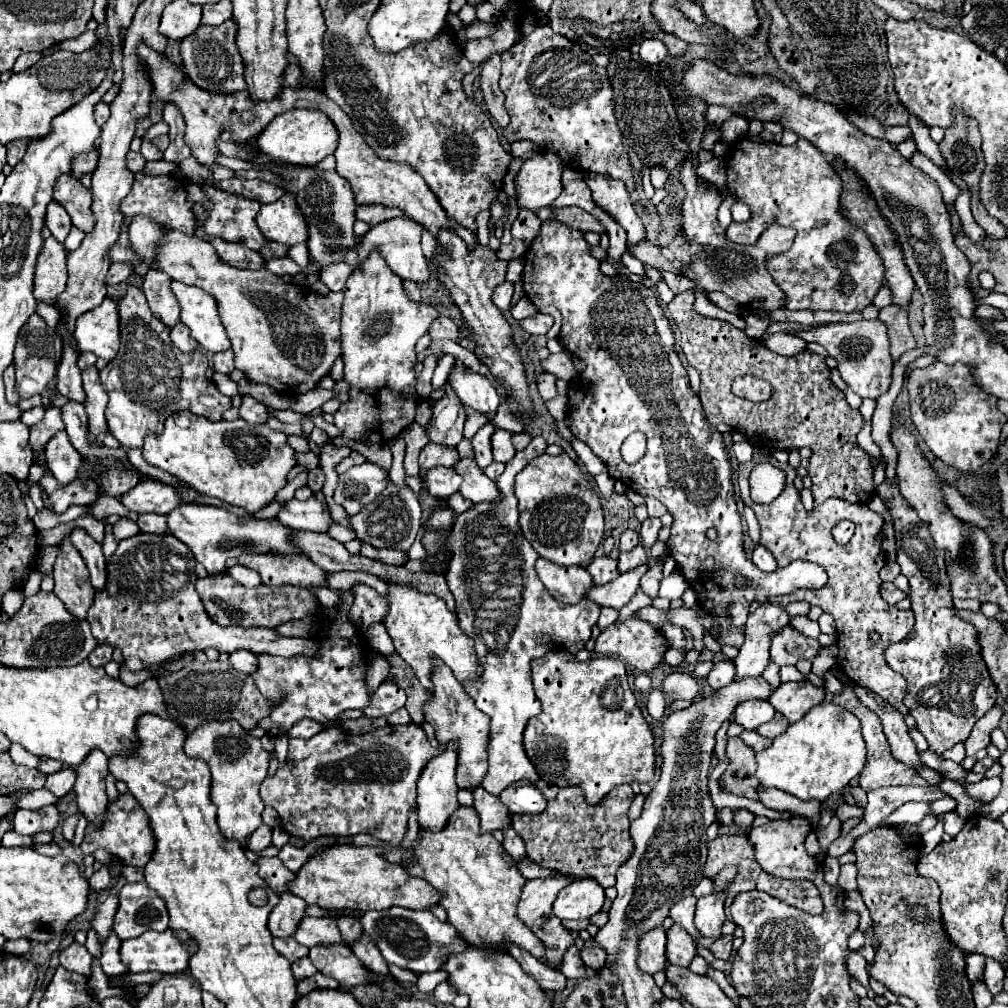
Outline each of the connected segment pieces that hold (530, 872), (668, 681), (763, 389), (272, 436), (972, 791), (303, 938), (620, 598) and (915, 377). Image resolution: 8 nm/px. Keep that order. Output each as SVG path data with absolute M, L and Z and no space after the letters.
M529 856L521 858L517 862L517 868L521 872L521 876L525 876L525 880L533 880L533 878L551 878L551 876L565 876L569 880L579 880L577 876L569 876L569 874L563 874L563 872L557 872L557 870L551 870L551 868L541 868L539 864L533 864L533 860L529 860Z
M669 674L663 680L663 692L671 698L671 700L693 700L699 694L699 682L690 675Z
M741 376L733 382L733 392L754 403L763 402L771 396L771 386L755 376Z
M179 412L179 414L183 414L191 420L189 428L179 428L173 422L173 416L169 416L161 434L149 432L149 436L145 436L143 458L151 466L161 468L161 470L177 476L179 480L187 482L191 488L195 488L197 492L201 492L205 496L225 500L233 506L241 506L251 514L259 512L267 502L273 500L277 490L281 490L287 484L285 478L287 478L289 470L295 466L295 450L287 446L287 442L285 442L287 436L283 432L271 430L267 424L253 426L253 424L247 424L241 418L235 420L235 422L227 422L227 420L211 422L211 420L205 420L203 416L197 416L193 412L191 414L189 412Z
M995 776L995 778L983 778L979 782L963 786L963 790L973 800L977 800L979 804L989 804L999 794L999 788L1001 788L1001 778L999 776Z
M305 916L305 920L301 920L301 926L297 926L297 932L293 934L293 938L307 948L313 948L317 944L341 942L337 922L331 916L325 916L325 918Z
M639 566L635 570L629 570L621 574L619 578L611 580L609 584L593 586L589 588L589 600L593 600L599 606L609 606L615 610L621 610L639 590L639 580L647 572L647 566Z
M935 362L927 368L915 368L909 374L911 420L929 450L947 466L959 472L975 472L987 462L999 446L999 434L1007 416L997 410L997 398L987 396L973 382L965 364L945 366Z

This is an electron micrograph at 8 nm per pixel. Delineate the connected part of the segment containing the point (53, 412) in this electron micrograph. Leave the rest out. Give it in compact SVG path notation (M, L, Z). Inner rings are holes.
M51 406L51 408L45 412L45 418L43 418L37 426L31 426L29 430L31 430L29 444L31 444L31 448L33 448L33 454L35 454L35 456L41 456L41 452L45 450L45 444L47 444L59 430L65 430L59 408Z

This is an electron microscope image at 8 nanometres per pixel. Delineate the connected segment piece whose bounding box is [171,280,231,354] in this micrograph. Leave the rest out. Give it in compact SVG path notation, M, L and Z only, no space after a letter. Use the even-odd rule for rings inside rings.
M171 282L171 290L181 306L181 322L207 352L223 352L231 346L217 314L215 298L197 286Z

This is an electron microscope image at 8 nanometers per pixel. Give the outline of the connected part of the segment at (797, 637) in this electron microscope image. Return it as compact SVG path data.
M785 626L771 636L771 662L777 666L795 666L799 658L813 662L819 656L821 644L813 638L801 636L795 628Z

